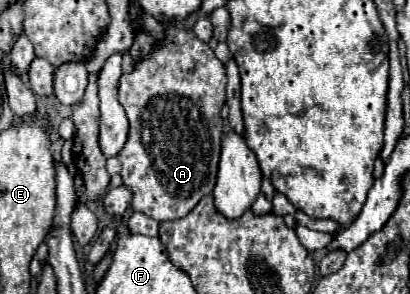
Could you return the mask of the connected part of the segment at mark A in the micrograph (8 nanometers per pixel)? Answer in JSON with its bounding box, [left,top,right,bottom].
[119,26,225,222]

